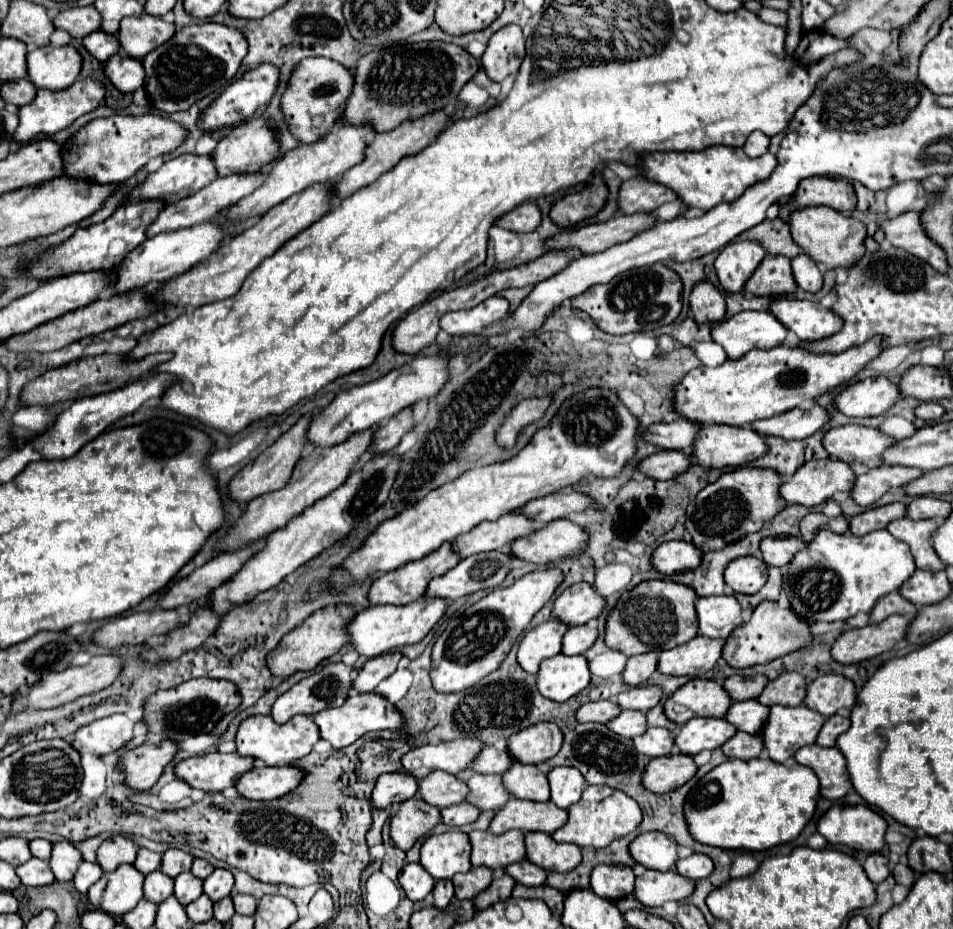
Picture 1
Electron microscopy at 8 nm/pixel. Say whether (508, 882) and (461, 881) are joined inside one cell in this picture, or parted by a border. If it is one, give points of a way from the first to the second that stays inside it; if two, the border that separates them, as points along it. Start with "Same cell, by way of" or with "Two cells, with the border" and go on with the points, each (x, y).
Two cells, with the border (471, 903), (477, 897), (477, 894), (480, 894), (483, 890), (486, 890), (491, 885), (491, 882), (494, 879)

